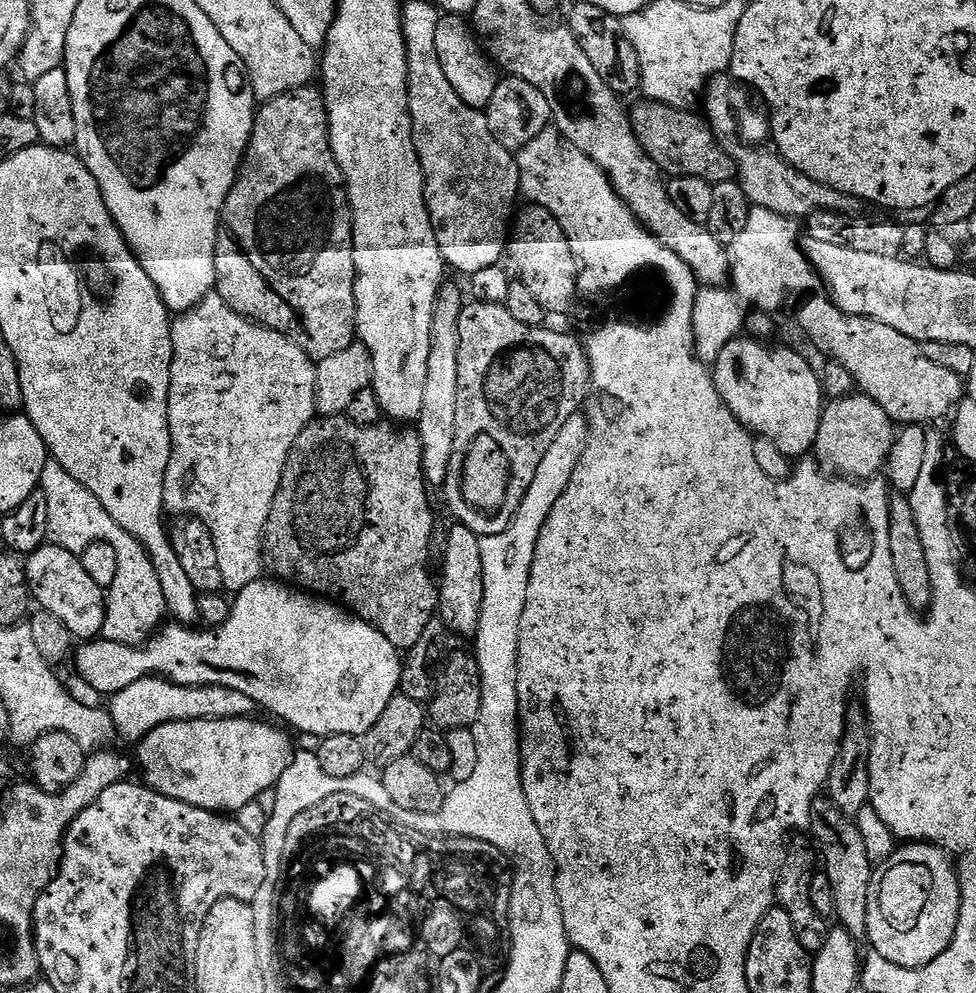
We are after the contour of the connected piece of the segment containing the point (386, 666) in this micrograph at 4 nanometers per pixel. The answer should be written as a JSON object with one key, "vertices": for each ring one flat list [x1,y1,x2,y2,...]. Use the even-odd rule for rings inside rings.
{"vertices":[[261,578,250,582,250,586,239,589,235,593,235,596,236,600,234,598,231,601,231,612,225,624,213,627,211,630,202,630,204,632,199,632,198,629,200,628,196,626,168,622,139,646,108,641,103,638,81,643,74,652,74,661,76,660,75,675,84,678,104,698,114,697,119,691,126,689,126,686,131,686,134,682,138,682,139,679,146,679,148,677,165,677,173,683,181,684,184,687,218,686,229,688,230,690,238,690,239,693,246,694,247,697,252,698,261,709,265,708,270,715,277,716,277,718,272,717,277,721,285,720,285,722,280,722,287,725,289,729,297,728,298,731,305,732,308,736,316,736,315,738,333,736,334,734,350,734,351,736,363,738,370,730,370,726,374,726,374,722,378,722,382,710,386,710,386,706,390,706,390,698,397,696,400,691,402,656,398,649,377,628,370,626,365,620,359,620,357,616,352,615,351,612,345,610,341,605,329,602,327,599,321,598,307,590,289,586,275,578]]}

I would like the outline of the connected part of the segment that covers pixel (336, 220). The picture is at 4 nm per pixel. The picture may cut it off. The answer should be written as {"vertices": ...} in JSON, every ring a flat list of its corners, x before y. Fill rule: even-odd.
{"vertices":[[309,86,295,88,281,96,275,96,267,101,257,111,252,137,248,149,244,151,244,161,240,163,240,171,236,174,236,181,224,203,222,224,230,235,236,239,236,252,232,260,223,261,222,268,233,272,236,276,248,276,241,284,231,284,224,274,217,275,215,291,236,311,239,316,253,320,264,328,274,330,286,338,290,338,314,362,322,361,338,351,346,350,357,339,356,335,356,267,352,253,352,210,348,206,348,189,344,183,344,175,332,153,330,138,328,137,328,111,324,105,324,94,319,87]]}

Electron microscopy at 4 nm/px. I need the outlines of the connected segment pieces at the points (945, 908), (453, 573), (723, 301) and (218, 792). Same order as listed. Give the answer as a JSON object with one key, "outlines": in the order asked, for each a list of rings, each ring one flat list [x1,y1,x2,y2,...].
{"outlines":[[[908,842,893,854,884,868,884,873,875,877,868,907,867,943,872,943,872,952,883,960,894,962,903,968,921,968,938,954,948,951,954,938,960,917,960,877,953,857,927,842]],[[453,523,454,526,448,532,448,545,444,548,444,577,439,577,440,607,438,609,439,623,448,627,449,633,457,632,460,636,475,637,480,625,482,614,482,598,484,597,484,575,482,574,482,546,480,537,474,534,474,530,466,530,462,523]],[[761,208,749,211,746,230,742,230,742,235,734,238,734,242,726,248,730,264,730,287,701,287,696,295,692,323,694,342,696,354,705,364,715,365,718,354,722,354,728,343,745,331,746,317,750,312,748,304,768,306,764,304,775,298,776,288,785,288,790,295,800,297,817,291,818,277,800,249,796,228,797,221,789,220,787,216,779,216]],[[240,716,227,720,174,721,150,730,134,748,136,760,144,771,143,783,164,796,198,806,207,812,236,814,246,805,257,803,263,792,271,793,279,784,282,774,290,766,294,747,283,727,275,723,263,724,256,719]]]}

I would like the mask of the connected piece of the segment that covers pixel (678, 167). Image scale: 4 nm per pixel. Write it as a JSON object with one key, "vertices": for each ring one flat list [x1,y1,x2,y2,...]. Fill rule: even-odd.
{"vertices":[[641,99,641,104,630,108,632,129,646,154,658,166,665,177,697,176,707,184,721,184,736,176,736,164,717,143,707,128,705,121,695,111,682,108,671,108,669,104,659,104,656,100]]}

